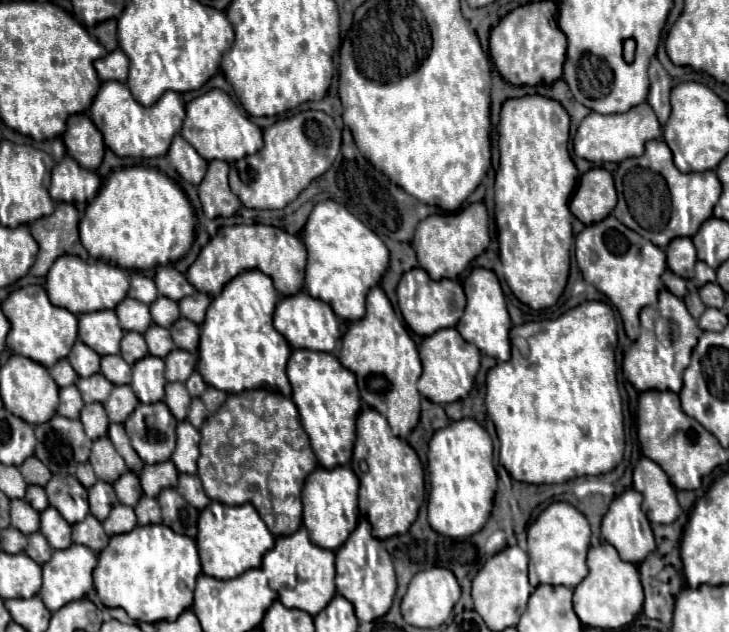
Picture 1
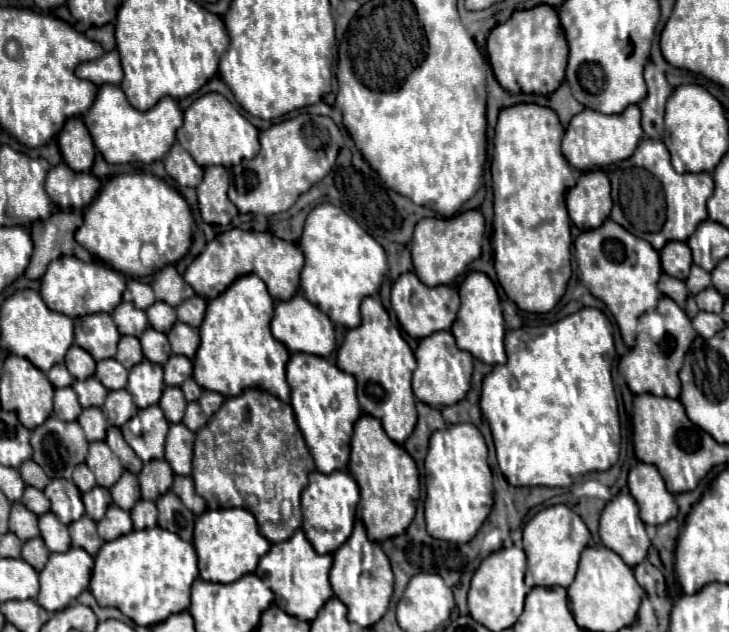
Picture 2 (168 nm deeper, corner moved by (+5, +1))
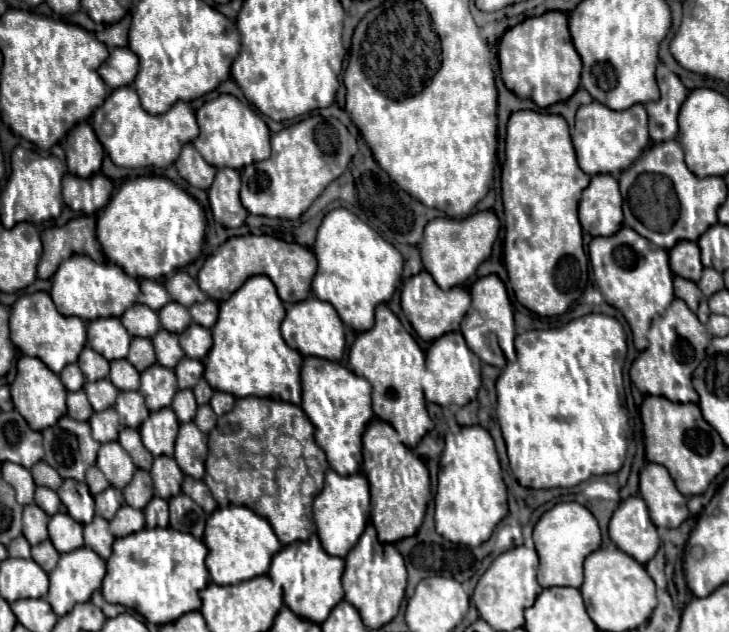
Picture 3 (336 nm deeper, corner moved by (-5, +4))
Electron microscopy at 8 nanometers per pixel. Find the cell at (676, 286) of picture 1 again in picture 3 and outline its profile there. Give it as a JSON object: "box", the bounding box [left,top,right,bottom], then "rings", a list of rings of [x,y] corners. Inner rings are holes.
{"box":[674,276,702,312],"rings":[[[676,276],[674,278],[674,294],[676,294],[676,298],[684,300],[692,312],[698,310],[698,300],[700,300],[702,294],[700,294],[700,290],[698,290],[698,286],[694,282]]]}

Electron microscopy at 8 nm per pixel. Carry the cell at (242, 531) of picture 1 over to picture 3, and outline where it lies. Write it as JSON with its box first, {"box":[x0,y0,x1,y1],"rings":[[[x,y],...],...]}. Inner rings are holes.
{"box":[204,506,280,586],"rings":[[[246,506],[216,508],[206,522],[204,544],[208,546],[206,568],[212,576],[212,582],[220,586],[238,584],[256,576],[264,576],[270,568],[274,554],[280,550],[280,542],[266,518],[258,516]]]}

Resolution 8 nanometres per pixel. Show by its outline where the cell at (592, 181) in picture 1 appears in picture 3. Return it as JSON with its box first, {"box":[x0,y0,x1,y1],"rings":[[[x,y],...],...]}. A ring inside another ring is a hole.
{"box":[580,174,624,236],"rings":[[[596,174],[582,194],[580,224],[592,236],[612,236],[624,224],[622,194],[610,174]]]}

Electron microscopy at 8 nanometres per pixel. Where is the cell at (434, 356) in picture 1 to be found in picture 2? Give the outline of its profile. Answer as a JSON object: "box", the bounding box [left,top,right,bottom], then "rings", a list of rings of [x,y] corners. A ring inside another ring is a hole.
{"box":[414,331,472,407],"rings":[[[436,331],[424,339],[420,339],[416,349],[418,367],[414,371],[414,395],[432,407],[436,405],[454,405],[466,397],[470,389],[472,377],[472,355],[468,351],[458,349],[454,335],[450,331]]]}

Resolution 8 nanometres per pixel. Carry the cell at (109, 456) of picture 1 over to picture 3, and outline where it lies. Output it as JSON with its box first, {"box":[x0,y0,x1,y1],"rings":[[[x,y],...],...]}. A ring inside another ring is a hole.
{"box":[96,442,136,490],"rings":[[[118,442],[102,444],[98,450],[96,464],[102,470],[102,474],[106,476],[106,480],[118,490],[122,490],[132,480],[132,476],[136,472],[134,462],[130,460],[126,450]]]}

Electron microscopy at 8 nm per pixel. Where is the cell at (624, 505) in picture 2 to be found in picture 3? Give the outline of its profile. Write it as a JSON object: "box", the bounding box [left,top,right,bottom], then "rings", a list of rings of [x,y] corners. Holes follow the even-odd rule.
{"box":[608,496,660,564],"rings":[[[630,496],[620,502],[608,532],[612,542],[640,564],[650,562],[660,546],[656,526],[650,522],[646,502],[640,496]]]}

